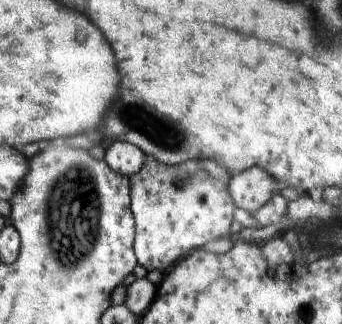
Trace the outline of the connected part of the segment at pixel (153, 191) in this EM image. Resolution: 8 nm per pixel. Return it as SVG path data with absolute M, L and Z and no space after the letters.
M148 158L147 166L130 179L131 211L136 219L135 251L140 266L164 273L192 249L212 239L228 236L234 203L230 193L231 172L207 158L180 164L164 164Z

